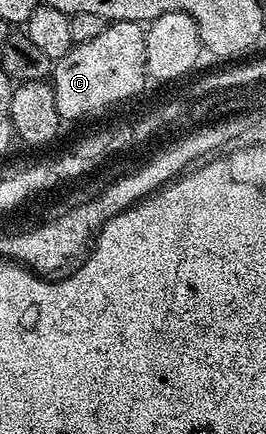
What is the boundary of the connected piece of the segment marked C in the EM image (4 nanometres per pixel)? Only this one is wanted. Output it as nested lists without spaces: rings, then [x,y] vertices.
[[[111,22],[92,41],[73,44],[66,56],[52,67],[52,86],[59,120],[85,120],[93,111],[105,112],[120,104],[123,96],[137,91],[144,71],[143,48],[146,33],[142,23]]]

